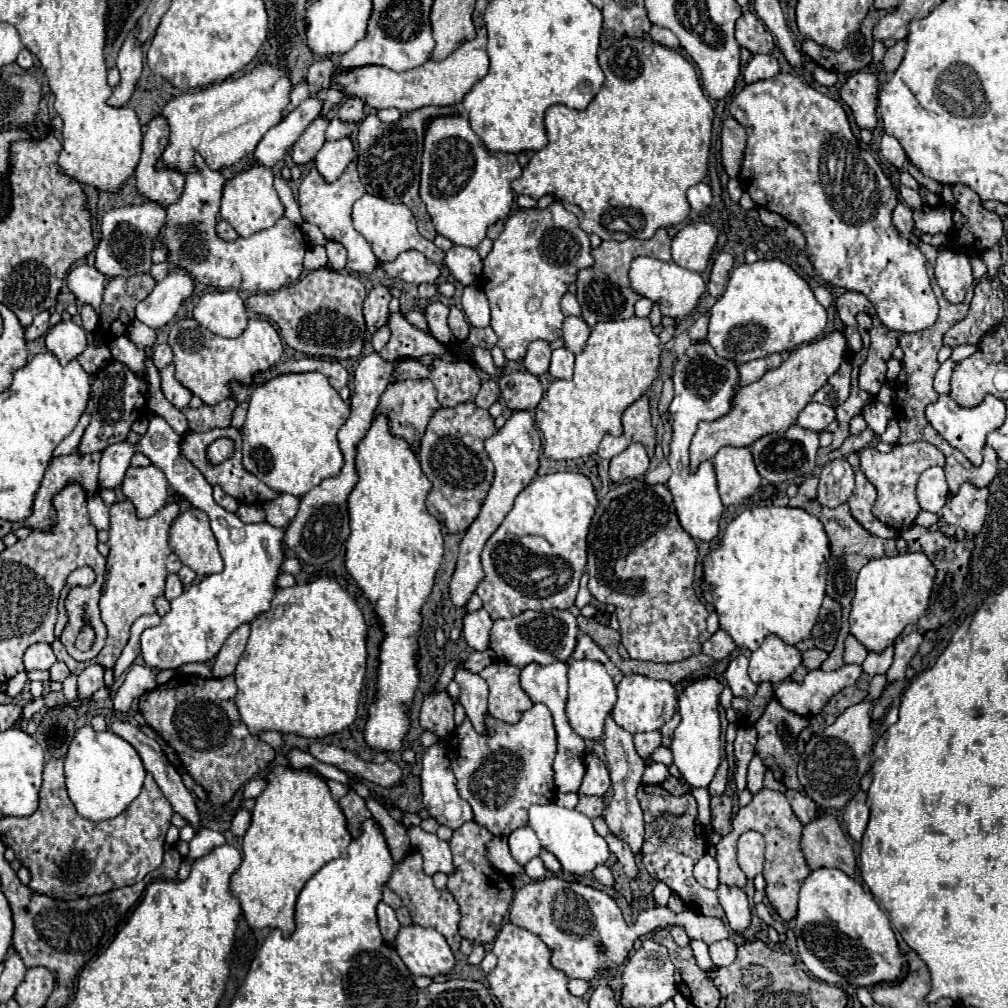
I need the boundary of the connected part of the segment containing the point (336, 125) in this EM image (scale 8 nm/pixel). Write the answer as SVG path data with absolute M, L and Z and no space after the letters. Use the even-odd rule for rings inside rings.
M334 116L330 120L330 126L326 130L326 140L340 140L340 138L346 138L352 134L356 124L350 124L350 122L342 122L338 116Z

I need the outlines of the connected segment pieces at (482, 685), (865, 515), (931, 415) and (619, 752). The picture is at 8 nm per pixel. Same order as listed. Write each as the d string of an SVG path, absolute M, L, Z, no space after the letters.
M460 662L456 666L456 674L454 674L454 682L460 686L460 702L466 710L466 716L472 720L472 726L478 732L486 732L484 728L484 718L486 718L486 702L488 702L488 684L480 678L480 674L474 674L470 670L464 668L464 664Z
M850 454L848 456L848 462L850 466L854 468L854 474L856 474L856 488L852 492L852 498L848 500L848 506L850 506L850 512L852 516L874 536L880 536L880 538L898 538L900 532L898 530L892 530L890 526L882 524L874 514L872 514L872 506L874 506L874 500L876 500L876 490L874 486L866 480L866 476L862 474L860 470L860 464L858 464L858 454Z
M938 396L936 402L932 402L926 408L926 418L932 424L932 428L954 448L958 448L974 466L982 464L982 448L986 444L986 436L1000 428L1004 424L1006 418L1006 406L1002 400L998 400L996 396L986 396L984 402L976 408L962 408L958 406L950 396Z
M612 716L606 718L606 726L604 726L604 754L606 754L606 764L608 764L610 778L612 778L612 796L607 801L604 820L610 828L610 834L624 840L632 848L632 852L638 854L642 850L642 842L644 842L644 820L642 820L642 808L636 800L636 793L638 786L642 784L644 762L638 756L638 752L634 750L632 734L628 730L624 730L622 726L618 726L612 720Z

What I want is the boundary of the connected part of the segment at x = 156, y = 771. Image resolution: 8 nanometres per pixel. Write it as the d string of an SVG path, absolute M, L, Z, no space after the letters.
M112 722L110 730L134 746L138 756L142 758L144 768L154 776L162 794L172 802L174 812L184 816L198 830L200 820L198 820L198 808L196 808L194 796L184 786L176 768L168 762L168 758L160 750L158 742L148 738L144 732L140 732L138 726L134 726L130 722Z

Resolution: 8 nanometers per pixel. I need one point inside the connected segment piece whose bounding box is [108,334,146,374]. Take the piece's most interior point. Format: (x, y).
(123, 349)

